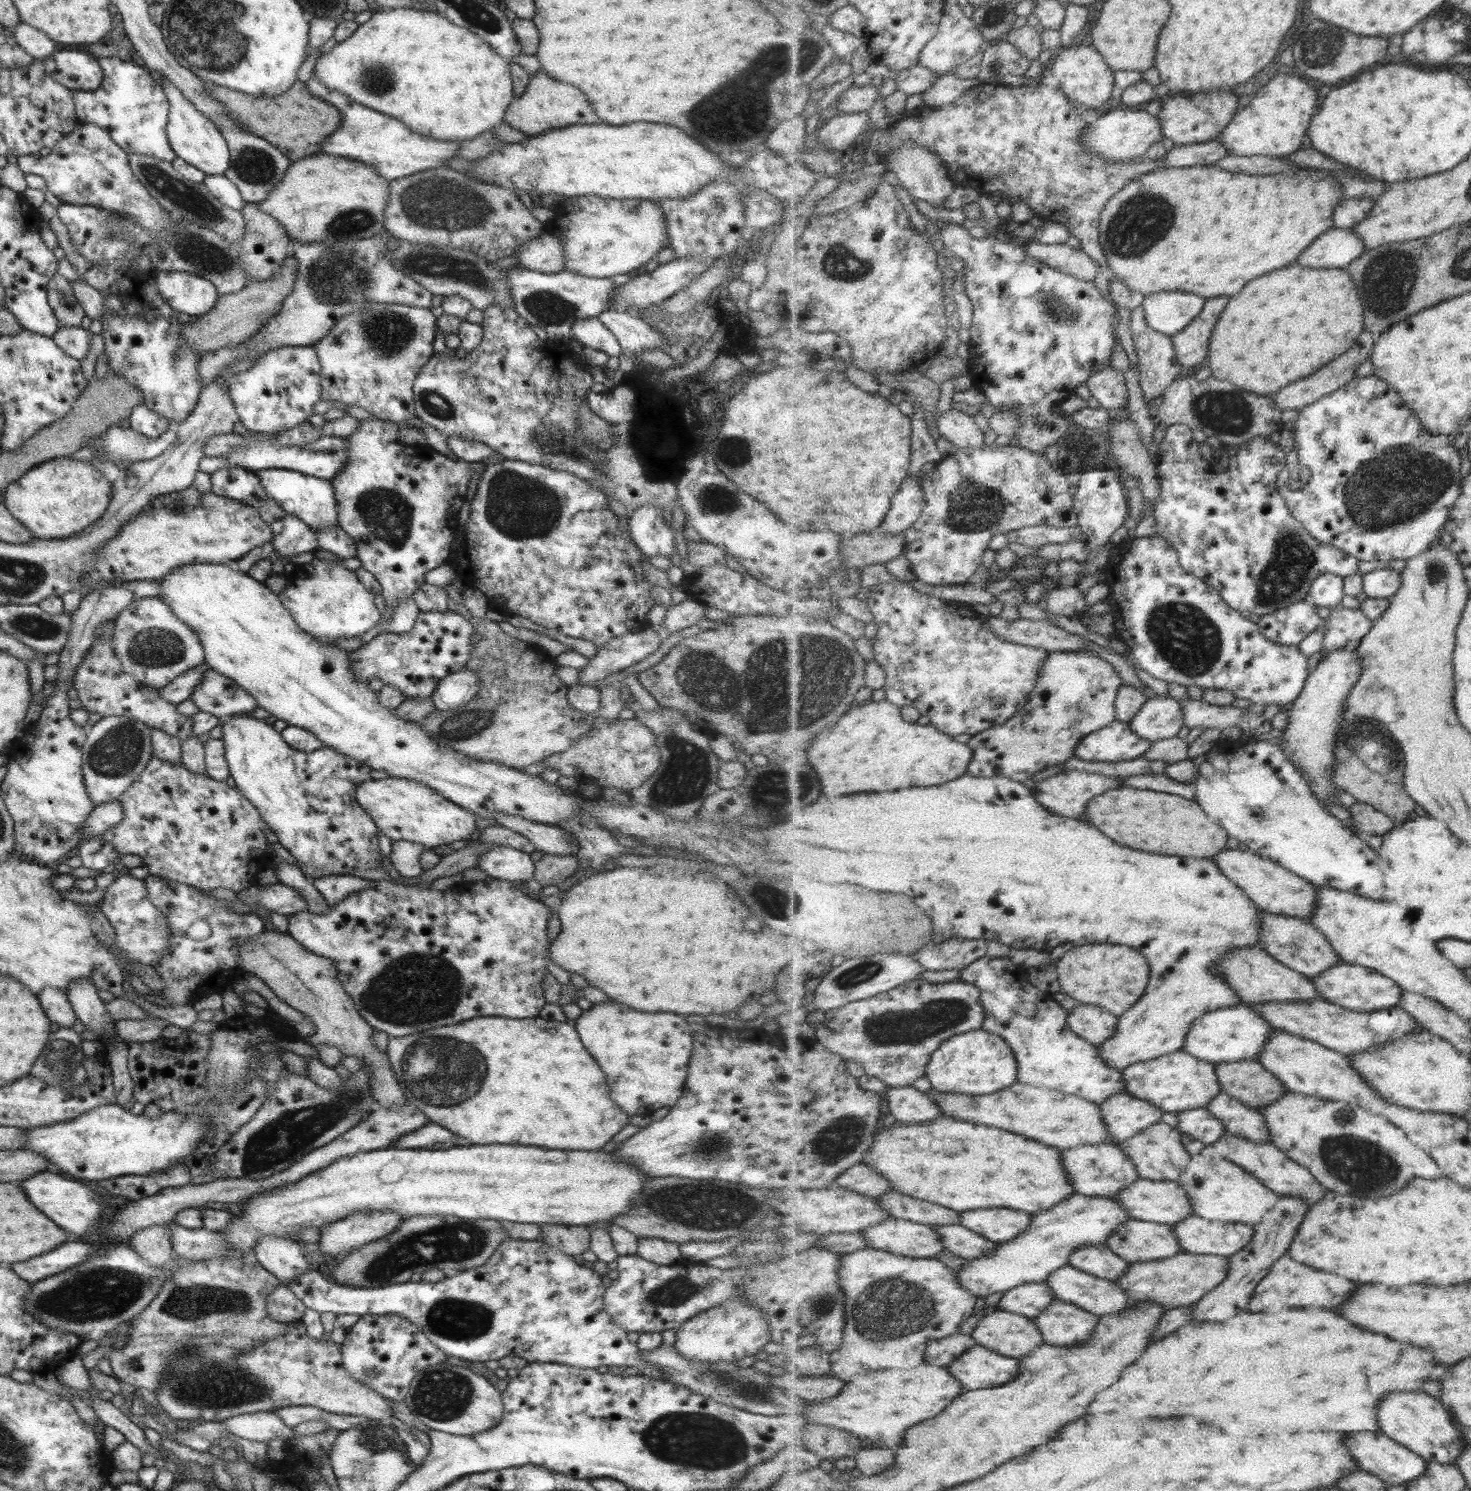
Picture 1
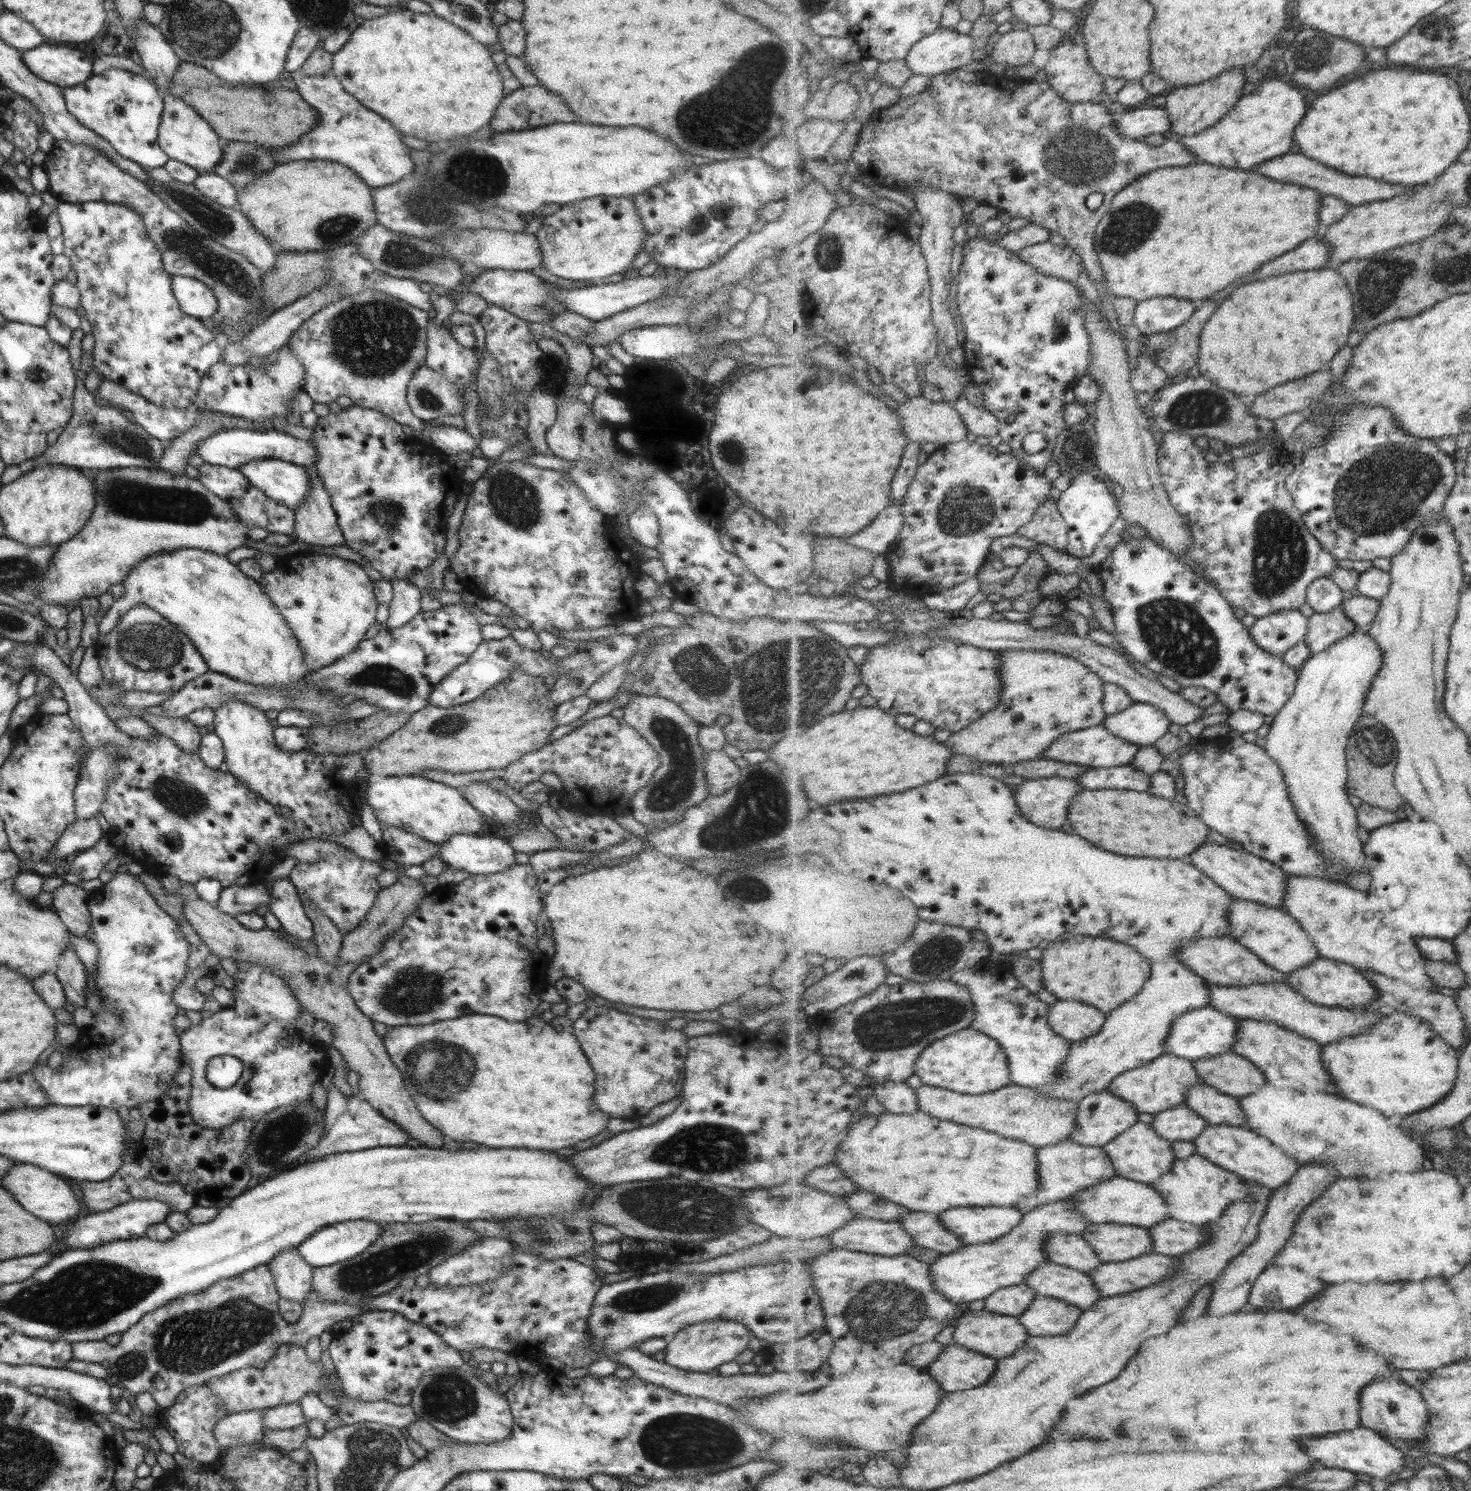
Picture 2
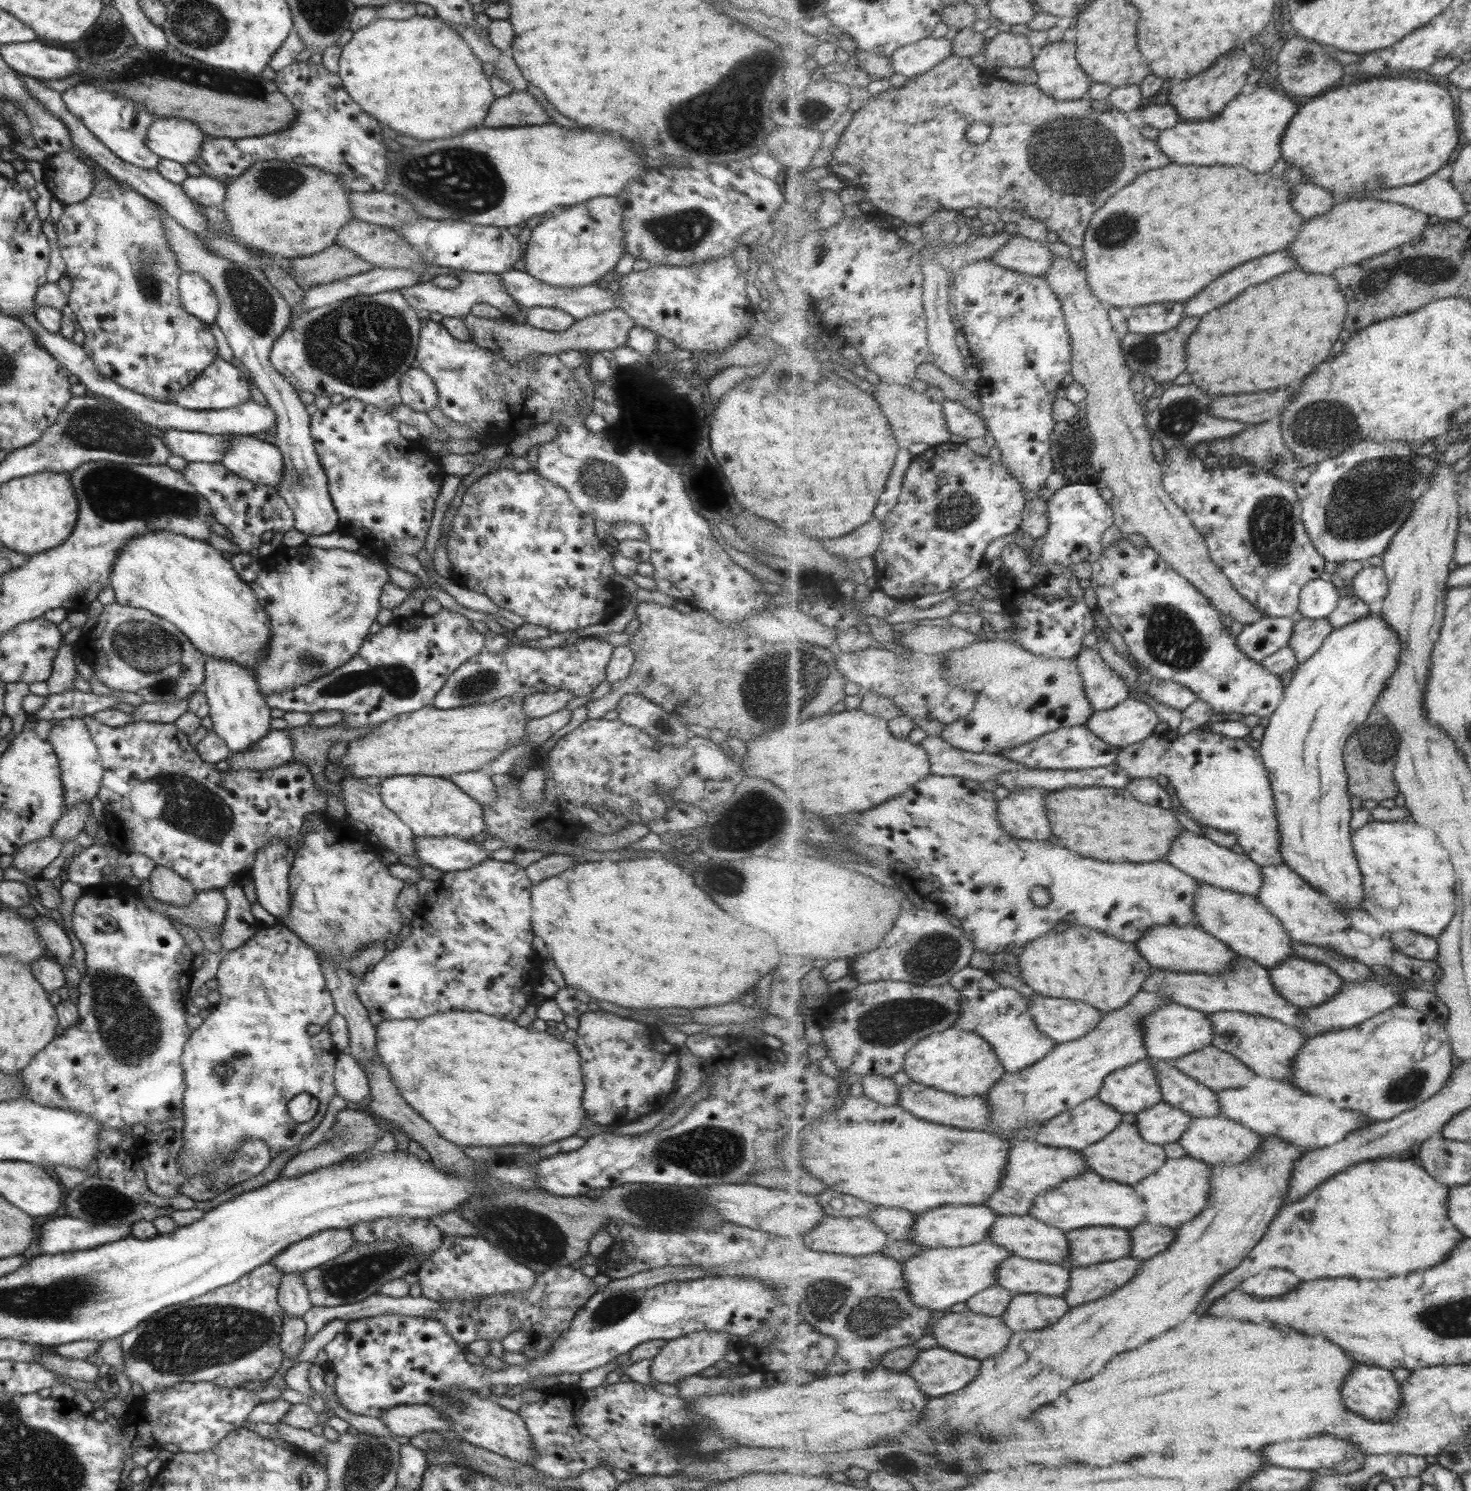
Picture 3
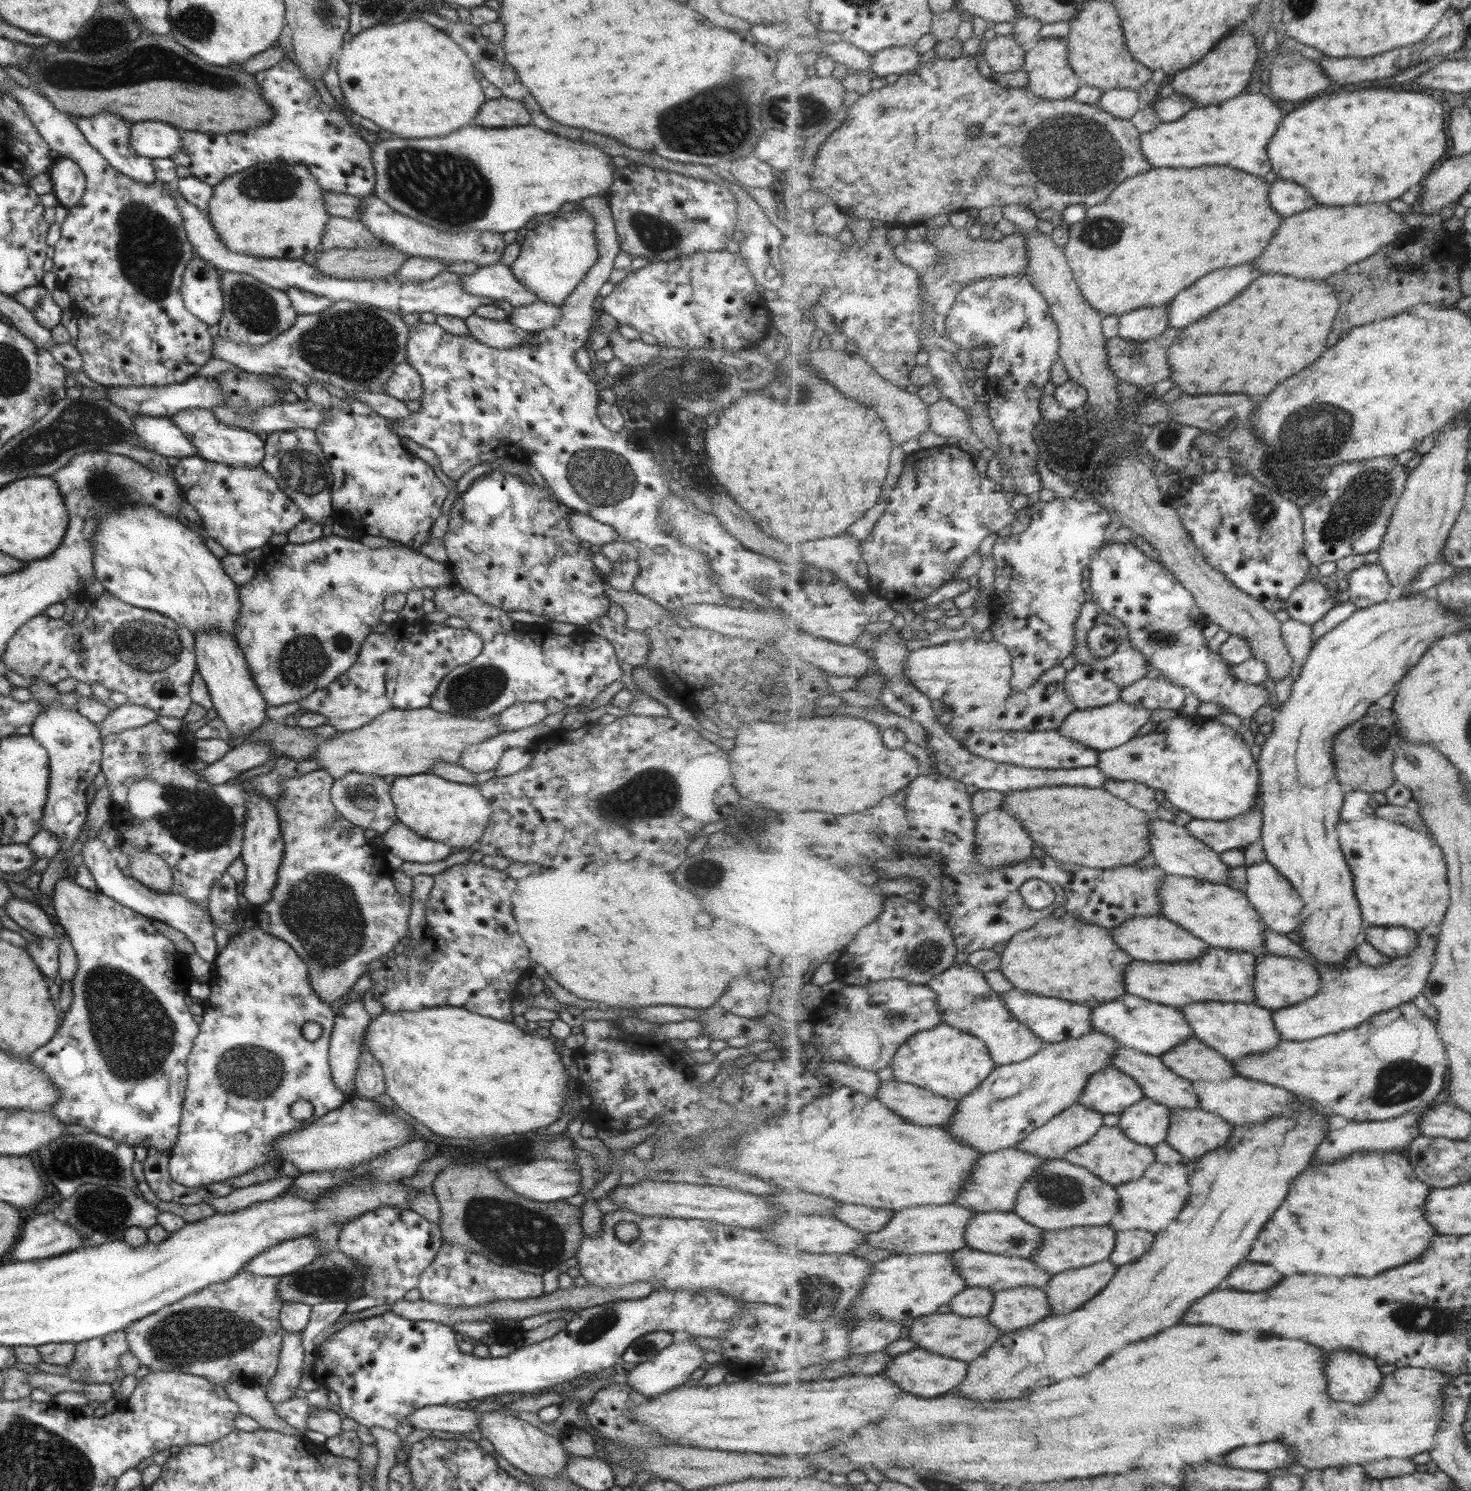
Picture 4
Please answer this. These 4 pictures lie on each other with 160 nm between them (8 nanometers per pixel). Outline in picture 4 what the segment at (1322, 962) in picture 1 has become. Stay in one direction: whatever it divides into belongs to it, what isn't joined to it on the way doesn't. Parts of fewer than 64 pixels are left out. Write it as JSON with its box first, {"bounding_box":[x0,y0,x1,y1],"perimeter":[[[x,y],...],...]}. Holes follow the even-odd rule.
{"bounding_box":[1158,874,1269,956],"perimeter":[[[1170,874],[1160,884],[1158,896],[1162,900],[1163,917],[1179,923],[1211,947],[1249,951],[1255,956],[1269,953],[1265,938],[1265,929],[1269,928],[1251,904],[1246,891],[1231,888],[1228,884]]]}

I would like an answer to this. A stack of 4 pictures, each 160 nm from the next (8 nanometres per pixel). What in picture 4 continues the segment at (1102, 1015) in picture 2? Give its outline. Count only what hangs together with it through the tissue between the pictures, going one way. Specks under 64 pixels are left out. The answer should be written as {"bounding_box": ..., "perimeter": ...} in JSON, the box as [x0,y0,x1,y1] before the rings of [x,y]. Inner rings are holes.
{"bounding_box":[1000,989,1092,1044],"perimeter":[[[1011,989],[1000,993],[1007,1008],[1019,1019],[1019,1022],[1031,1027],[1047,1044],[1063,1042],[1069,1039],[1081,1038],[1091,1034],[1092,1025],[1091,1006],[1083,1003],[1071,1002],[1065,998],[1049,998],[1046,995],[1038,995],[1031,991]]]}

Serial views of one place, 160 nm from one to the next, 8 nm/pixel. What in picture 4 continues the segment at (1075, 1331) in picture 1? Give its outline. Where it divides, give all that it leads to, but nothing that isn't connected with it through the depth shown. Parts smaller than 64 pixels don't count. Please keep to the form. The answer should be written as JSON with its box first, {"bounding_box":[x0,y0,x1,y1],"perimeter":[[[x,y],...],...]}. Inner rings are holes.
{"bounding_box":[987,1286,1052,1333],"perimeter":[[[1018,1286],[994,1295],[994,1305],[987,1318],[1003,1333],[1037,1324],[1052,1314],[1050,1299],[1038,1286]]]}

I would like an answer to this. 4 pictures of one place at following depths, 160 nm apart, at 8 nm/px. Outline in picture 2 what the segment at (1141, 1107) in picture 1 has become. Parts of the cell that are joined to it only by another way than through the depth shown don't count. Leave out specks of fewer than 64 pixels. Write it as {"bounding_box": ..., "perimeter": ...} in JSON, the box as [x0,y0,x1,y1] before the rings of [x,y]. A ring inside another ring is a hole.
{"bounding_box":[1071,1090,1139,1147],"perimeter":[[[1110,1090],[1093,1093],[1078,1101],[1077,1130],[1071,1141],[1085,1146],[1105,1147],[1139,1123],[1139,1112],[1126,1100],[1115,1096]]]}

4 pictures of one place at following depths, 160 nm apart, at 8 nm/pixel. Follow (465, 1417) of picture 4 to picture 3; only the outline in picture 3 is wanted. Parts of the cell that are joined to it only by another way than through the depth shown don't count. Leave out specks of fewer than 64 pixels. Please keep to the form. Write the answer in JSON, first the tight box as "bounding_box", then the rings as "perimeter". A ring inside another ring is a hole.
{"bounding_box":[378,1404,448,1438],"perimeter":[[[427,1404],[399,1405],[378,1418],[391,1434],[411,1438],[421,1432],[448,1430],[448,1418]]]}

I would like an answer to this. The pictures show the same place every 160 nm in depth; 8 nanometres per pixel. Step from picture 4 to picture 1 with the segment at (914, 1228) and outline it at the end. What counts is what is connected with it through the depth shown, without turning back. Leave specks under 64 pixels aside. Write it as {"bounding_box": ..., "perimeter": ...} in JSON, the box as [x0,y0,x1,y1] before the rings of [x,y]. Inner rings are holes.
{"bounding_box":[960,1209,1031,1243],"perimeter":[[[977,1209],[962,1211],[960,1223],[974,1230],[977,1234],[985,1235],[993,1242],[1002,1243],[1015,1240],[1018,1234],[1030,1228],[1031,1213],[1013,1209]]]}

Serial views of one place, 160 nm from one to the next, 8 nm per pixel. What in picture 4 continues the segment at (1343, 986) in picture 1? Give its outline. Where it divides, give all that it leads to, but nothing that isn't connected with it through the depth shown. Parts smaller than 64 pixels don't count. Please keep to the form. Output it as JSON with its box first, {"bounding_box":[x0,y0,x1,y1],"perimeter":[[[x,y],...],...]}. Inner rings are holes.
{"bounding_box":[1255,953,1322,1010],"perimeter":[[[1263,953],[1257,956],[1255,973],[1256,1004],[1269,1010],[1279,1010],[1297,1005],[1306,998],[1314,997],[1322,985],[1321,970],[1302,959]]]}

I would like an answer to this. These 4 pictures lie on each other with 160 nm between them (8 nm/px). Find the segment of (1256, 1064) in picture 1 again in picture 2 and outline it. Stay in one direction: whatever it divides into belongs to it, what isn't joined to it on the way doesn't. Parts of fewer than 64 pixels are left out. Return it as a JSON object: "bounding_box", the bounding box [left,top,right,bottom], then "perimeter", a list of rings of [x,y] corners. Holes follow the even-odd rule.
{"bounding_box":[1194,1051,1269,1098],"perimeter":[[[1233,1051],[1196,1060],[1194,1065],[1205,1084],[1237,1098],[1256,1093],[1269,1083],[1254,1062]]]}

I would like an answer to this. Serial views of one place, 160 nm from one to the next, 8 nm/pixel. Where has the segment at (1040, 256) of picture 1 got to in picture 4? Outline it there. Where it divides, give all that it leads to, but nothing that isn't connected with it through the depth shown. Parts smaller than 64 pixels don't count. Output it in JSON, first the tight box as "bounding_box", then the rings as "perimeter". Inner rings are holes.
{"bounding_box":[920,224,1029,317],"perimeter":[[[948,224],[943,228],[929,230],[925,239],[942,252],[940,261],[934,267],[920,271],[920,281],[924,288],[923,302],[931,305],[939,317],[950,313],[959,294],[970,282],[980,278],[1021,276],[1029,264],[1026,240],[1018,231],[999,241],[983,240],[980,237],[971,238],[967,234],[967,227],[955,228]]]}

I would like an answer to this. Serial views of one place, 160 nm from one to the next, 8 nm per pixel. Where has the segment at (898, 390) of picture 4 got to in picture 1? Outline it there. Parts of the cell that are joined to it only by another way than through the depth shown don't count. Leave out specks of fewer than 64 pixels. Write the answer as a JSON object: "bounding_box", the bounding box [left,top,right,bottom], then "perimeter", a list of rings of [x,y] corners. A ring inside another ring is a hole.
{"bounding_box":[936,408,985,448],"perimeter":[[[950,408],[936,417],[941,435],[958,448],[985,448],[985,426],[979,418]]]}

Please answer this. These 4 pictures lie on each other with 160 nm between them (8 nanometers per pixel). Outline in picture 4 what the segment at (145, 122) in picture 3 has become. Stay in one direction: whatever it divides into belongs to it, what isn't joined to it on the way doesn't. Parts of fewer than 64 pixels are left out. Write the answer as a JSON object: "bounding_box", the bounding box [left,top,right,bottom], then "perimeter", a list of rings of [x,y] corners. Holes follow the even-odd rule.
{"bounding_box":[74,112,154,184],"perimeter":[[[102,112],[87,117],[85,120],[74,119],[79,132],[93,149],[102,156],[102,158],[115,170],[135,182],[152,184],[154,179],[154,170],[151,165],[151,159],[144,158],[135,154],[135,151],[128,145],[129,123],[125,122],[120,116],[115,116],[110,112]]]}

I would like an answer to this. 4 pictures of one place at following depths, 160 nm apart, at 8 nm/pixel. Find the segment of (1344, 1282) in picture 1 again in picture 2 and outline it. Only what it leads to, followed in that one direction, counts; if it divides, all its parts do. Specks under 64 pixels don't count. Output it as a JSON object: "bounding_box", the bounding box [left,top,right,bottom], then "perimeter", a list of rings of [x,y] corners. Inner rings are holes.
{"bounding_box":[1250,1265,1329,1308],"perimeter":[[[1269,1265],[1254,1282],[1250,1304],[1257,1308],[1295,1308],[1313,1300],[1329,1284],[1293,1266]]]}

